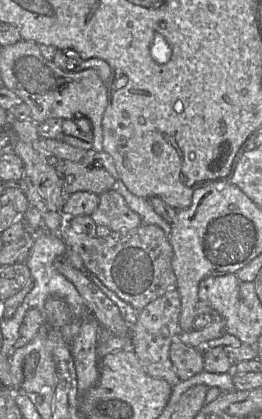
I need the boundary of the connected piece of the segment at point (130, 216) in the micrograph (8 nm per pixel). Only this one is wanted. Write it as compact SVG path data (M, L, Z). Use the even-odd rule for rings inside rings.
M114 189L99 195L98 207L91 214L91 218L97 225L106 226L111 231L131 230L143 224L139 214Z

